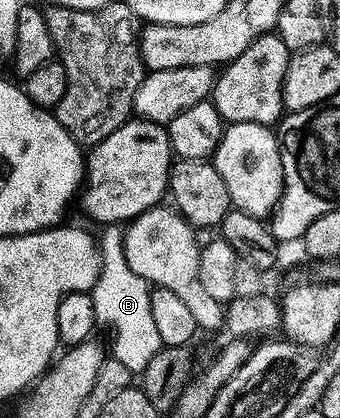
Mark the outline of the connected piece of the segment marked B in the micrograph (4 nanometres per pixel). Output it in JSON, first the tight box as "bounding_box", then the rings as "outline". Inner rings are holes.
{"bounding_box":[91,225,164,376],"outline":[[[108,225],[102,232],[100,250],[102,254],[101,282],[91,293],[94,321],[101,327],[111,326],[115,330],[112,357],[131,370],[135,376],[147,372],[155,355],[164,344],[153,317],[153,288],[145,279],[130,268],[125,250],[126,229],[122,225]]]}

